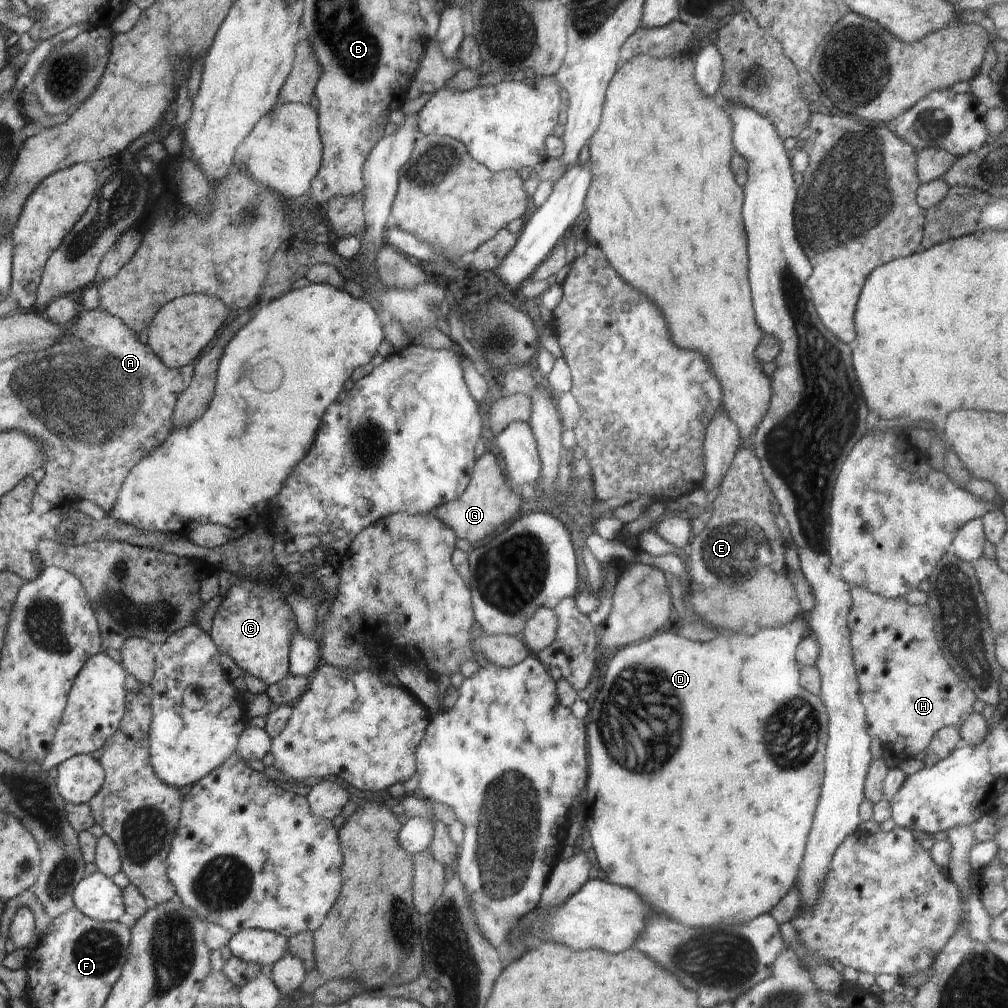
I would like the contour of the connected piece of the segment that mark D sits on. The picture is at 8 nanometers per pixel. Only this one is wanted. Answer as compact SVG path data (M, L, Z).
M804 613L782 628L760 629L752 636L720 632L712 640L696 642L678 635L675 630L662 631L662 634L654 634L645 641L619 649L612 660L606 661L602 690L598 690L596 700L592 698L589 702L590 709L586 719L589 773L584 796L594 796L594 802L584 804L582 821L590 832L592 848L595 849L599 867L606 872L606 878L615 885L635 890L652 910L673 921L692 928L748 924L753 918L770 913L797 882L808 833L821 793L827 738L827 710L823 700L819 694L808 692L799 683L801 674L795 650L800 640L808 634L808 630Z

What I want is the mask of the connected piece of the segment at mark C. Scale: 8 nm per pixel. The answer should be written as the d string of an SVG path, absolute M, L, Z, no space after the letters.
M240 576L240 584L238 586L234 586L232 588L232 592L230 592L230 598L226 598L223 600L221 604L216 608L216 612L214 614L214 619L212 620L211 627L211 635L213 636L213 640L215 644L220 649L221 654L226 654L226 656L230 656L236 664L244 670L245 673L250 673L252 676L263 680L267 685L280 683L282 678L286 677L288 674L288 652L291 652L293 637L295 636L296 630L296 619L294 613L292 612L292 607L286 604L286 600L284 600L284 596L278 592L278 590L274 590L274 587L271 587L271 584L265 584L262 586L258 581L258 586L252 586L252 579L246 579Z

